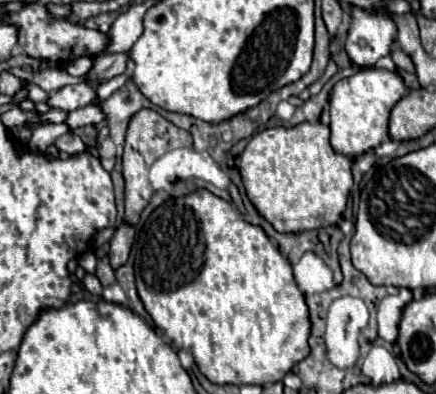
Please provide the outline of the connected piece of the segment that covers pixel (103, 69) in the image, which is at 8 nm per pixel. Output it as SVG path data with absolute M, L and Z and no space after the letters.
M105 54L105 56L95 56L93 58L93 66L91 70L85 74L85 82L93 88L97 88L99 84L125 74L127 72L127 62L129 56L127 54Z

